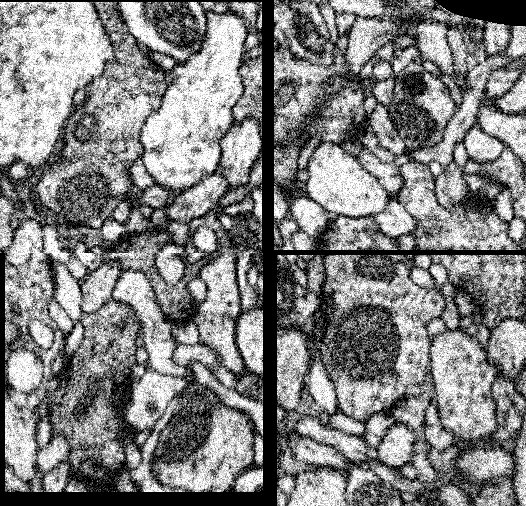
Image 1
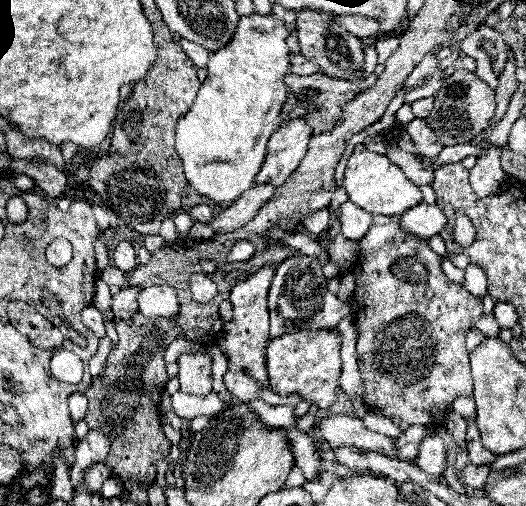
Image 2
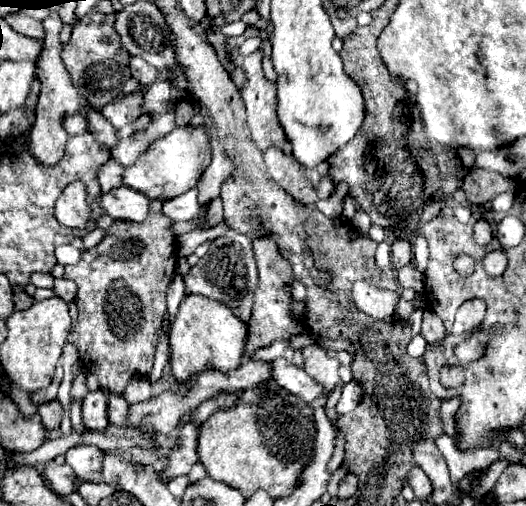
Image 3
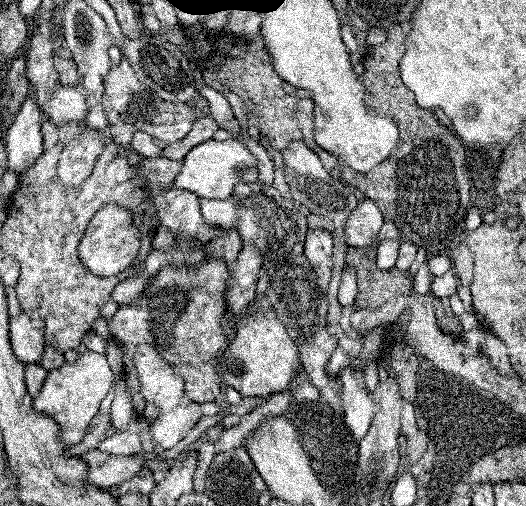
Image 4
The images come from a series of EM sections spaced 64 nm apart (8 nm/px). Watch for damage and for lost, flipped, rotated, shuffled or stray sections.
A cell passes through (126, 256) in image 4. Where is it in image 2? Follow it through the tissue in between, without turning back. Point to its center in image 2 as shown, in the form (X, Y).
(466, 232)

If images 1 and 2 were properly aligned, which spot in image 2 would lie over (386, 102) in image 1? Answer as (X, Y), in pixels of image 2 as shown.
(428, 111)

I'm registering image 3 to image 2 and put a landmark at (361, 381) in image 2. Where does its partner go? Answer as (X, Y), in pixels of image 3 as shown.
(154, 350)

